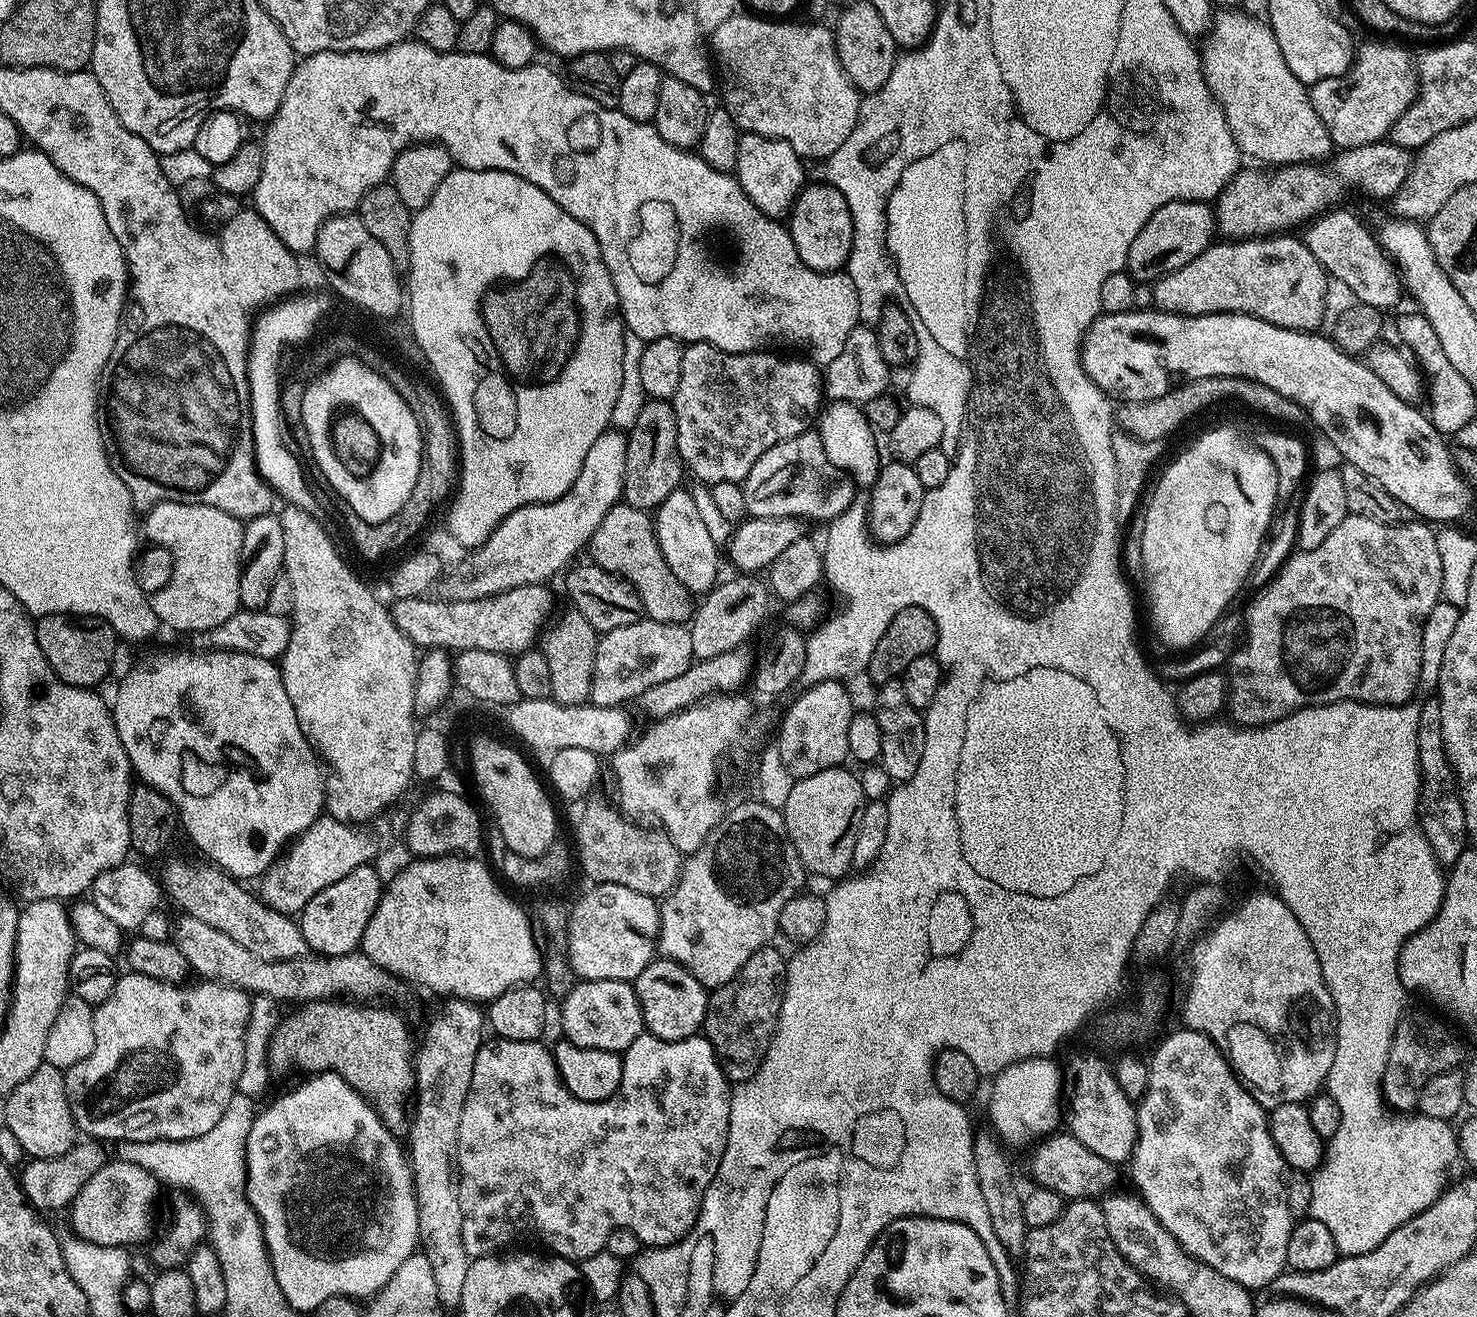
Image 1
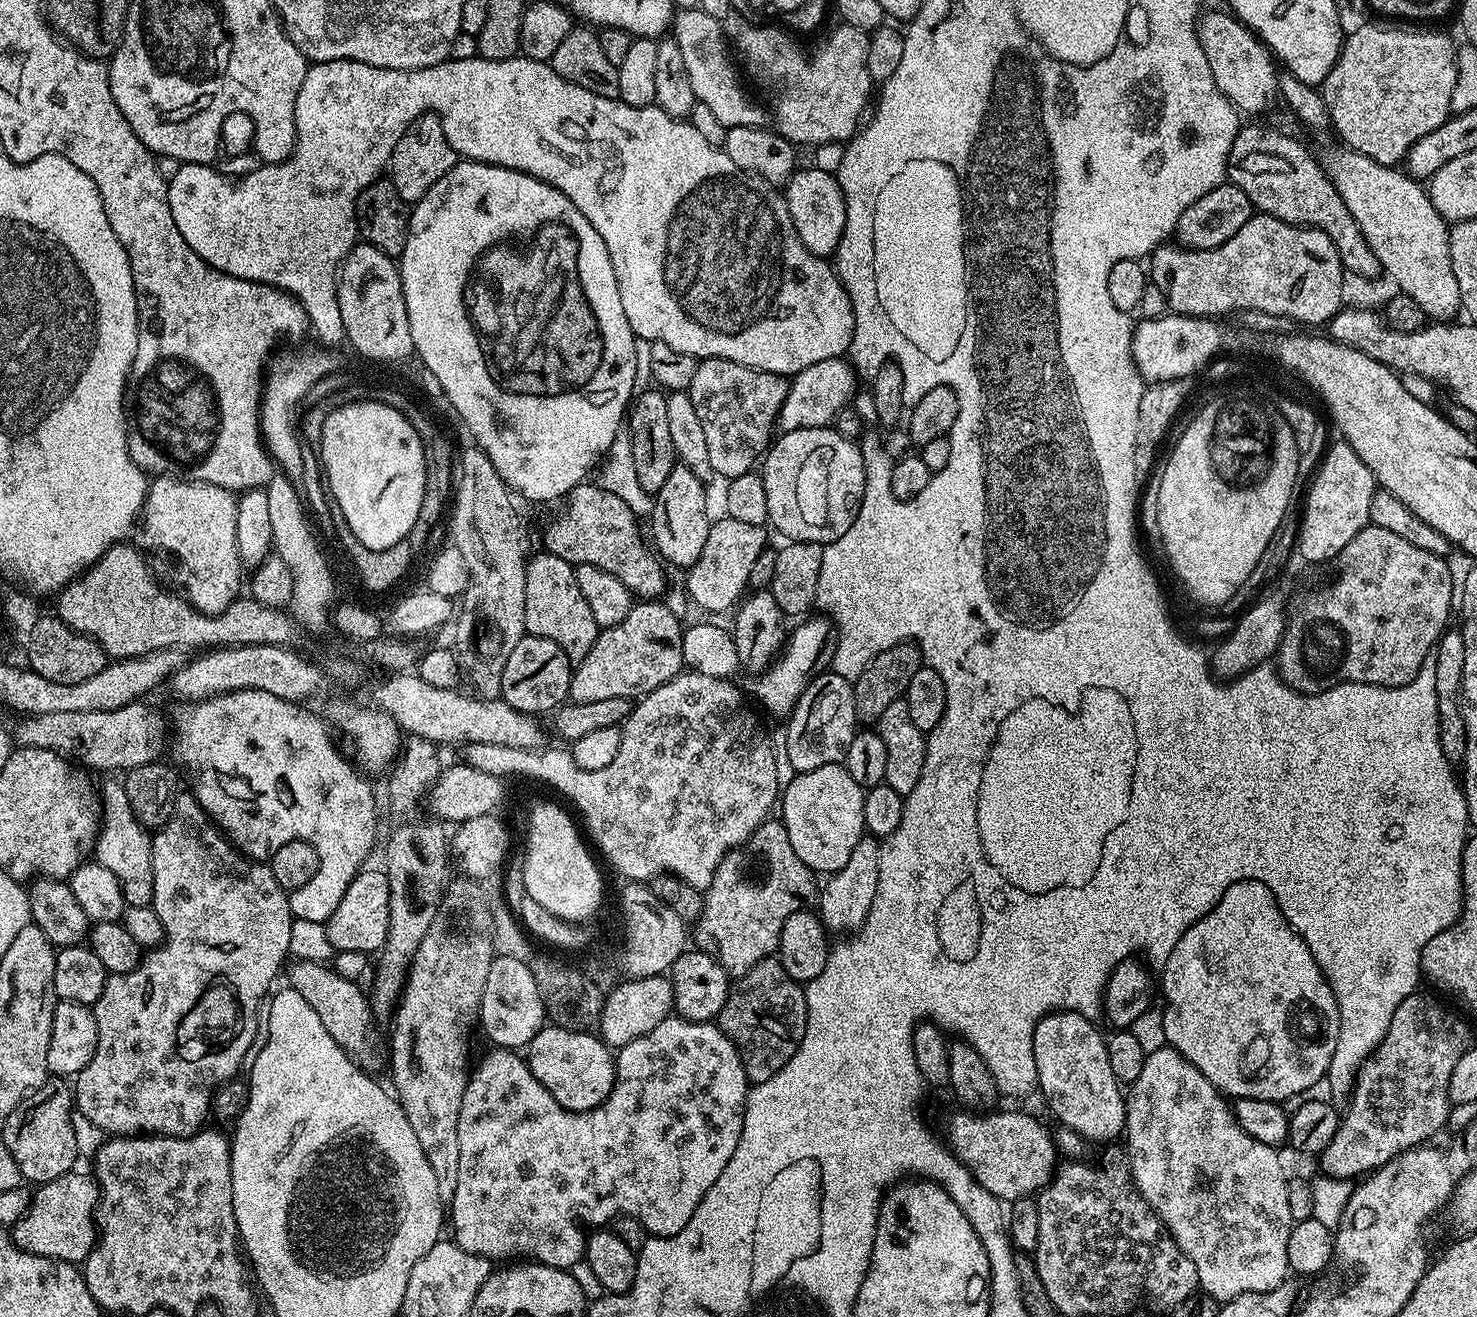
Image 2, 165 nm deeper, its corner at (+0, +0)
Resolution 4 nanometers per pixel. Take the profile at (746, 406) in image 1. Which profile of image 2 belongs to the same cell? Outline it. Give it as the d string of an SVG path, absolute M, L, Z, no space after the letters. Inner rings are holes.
M713 356L697 363L694 382L690 382L687 393L702 421L710 466L717 477L724 476L729 481L753 471L768 451L774 436L772 427L777 427L790 381L787 375L780 375L779 371L763 372Z

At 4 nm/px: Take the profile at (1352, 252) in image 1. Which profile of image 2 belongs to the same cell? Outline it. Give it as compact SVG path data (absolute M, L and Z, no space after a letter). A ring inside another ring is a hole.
M1252 124L1249 128L1241 127L1234 138L1234 146L1230 146L1227 179L1234 186L1238 186L1238 190L1242 190L1246 198L1250 198L1253 209L1259 210L1263 215L1273 216L1287 224L1299 224L1302 228L1317 228L1325 232L1330 242L1334 242L1338 250L1338 258L1347 271L1360 274L1370 280L1380 276L1382 269L1374 250L1360 233L1358 222L1354 222L1350 210L1346 210L1346 202L1342 202L1338 190L1322 167L1321 161L1319 164L1308 153L1307 146L1299 144L1294 137L1287 136L1276 128L1263 128L1260 124Z

